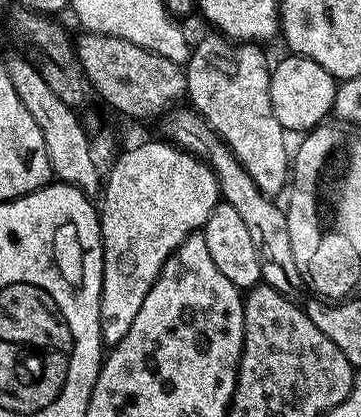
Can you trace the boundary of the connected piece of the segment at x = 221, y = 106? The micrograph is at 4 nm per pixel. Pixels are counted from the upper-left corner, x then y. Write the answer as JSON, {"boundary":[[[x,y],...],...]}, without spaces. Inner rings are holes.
{"boundary":[[[219,33],[208,34],[212,35],[190,51],[186,64],[187,98],[192,98],[191,106],[220,134],[220,140],[250,173],[261,193],[276,197],[290,183],[290,147],[288,151],[289,136],[278,117],[274,117],[270,101],[270,62],[255,43],[229,41]]]}

